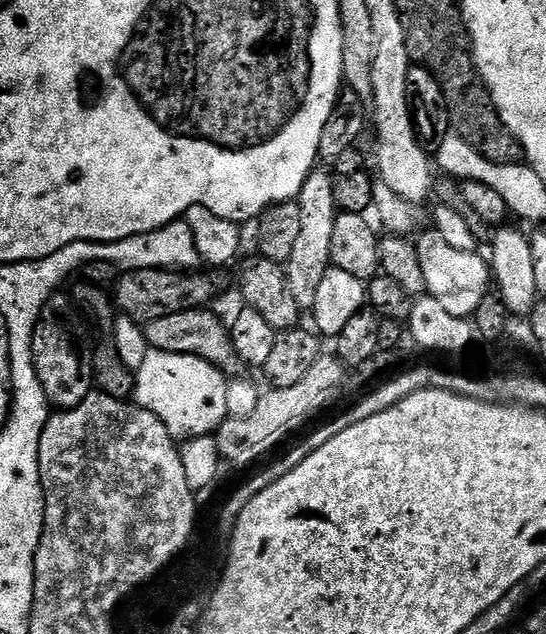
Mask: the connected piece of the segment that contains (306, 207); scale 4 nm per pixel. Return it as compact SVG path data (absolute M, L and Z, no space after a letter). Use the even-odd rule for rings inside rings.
M326 169L311 171L296 202L300 209L300 234L292 249L292 257L284 264L284 270L292 297L296 297L299 312L310 313L316 305L320 281L324 280L324 275L332 267L332 231L336 229L336 221L340 214L334 196L333 174Z

